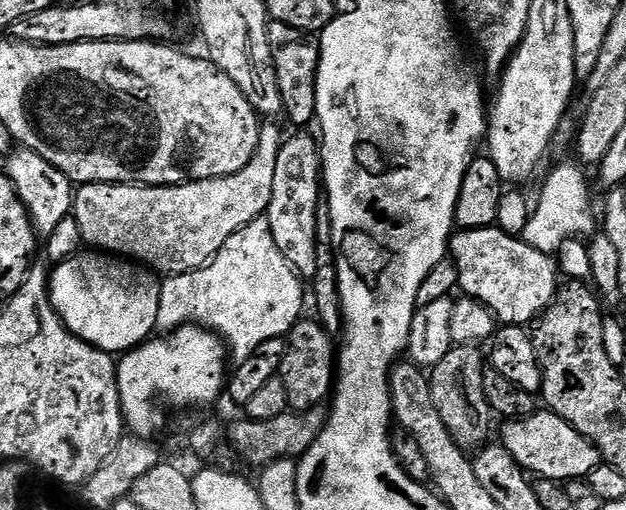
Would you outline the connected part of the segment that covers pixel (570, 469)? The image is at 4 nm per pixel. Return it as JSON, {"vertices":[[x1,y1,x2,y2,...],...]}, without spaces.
{"vertices":[[540,409,526,418,507,420,502,429,500,444,509,451,526,472,565,483,583,480,601,464,599,451,586,437,580,435,568,422,547,409]]}

